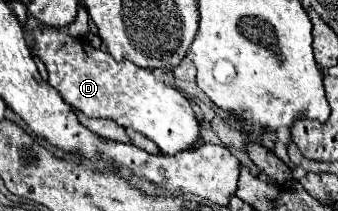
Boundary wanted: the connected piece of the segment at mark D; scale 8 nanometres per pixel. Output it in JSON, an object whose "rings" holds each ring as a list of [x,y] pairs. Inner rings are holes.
{"rings":[[[53,28],[33,32],[39,58],[49,72],[49,84],[59,90],[67,104],[81,110],[89,118],[109,118],[123,128],[133,128],[151,138],[165,156],[191,150],[201,140],[199,120],[191,102],[175,88],[159,82],[151,70],[131,60],[117,62],[109,52],[89,46],[89,42],[71,38]]]}

